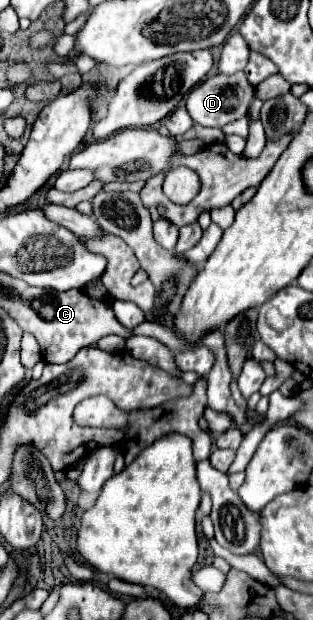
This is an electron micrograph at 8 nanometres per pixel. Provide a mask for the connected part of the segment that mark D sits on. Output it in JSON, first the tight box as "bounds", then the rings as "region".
{"bounds":[186,72,254,128],"region":[[[238,72],[232,76],[214,74],[214,76],[204,78],[200,84],[196,84],[192,88],[190,96],[186,98],[186,108],[196,124],[210,126],[210,128],[222,128],[222,126],[242,118],[248,112],[252,98],[254,98],[254,86],[246,80],[244,72]]]}

